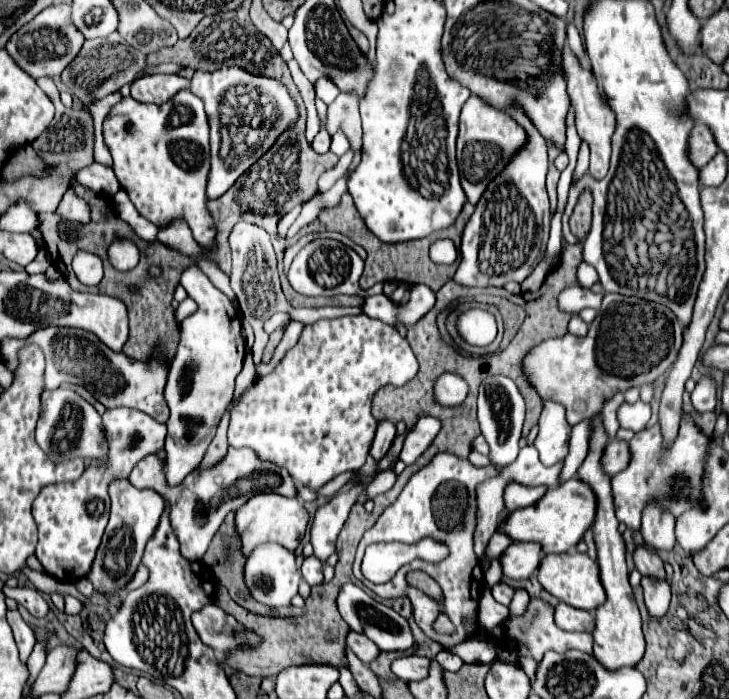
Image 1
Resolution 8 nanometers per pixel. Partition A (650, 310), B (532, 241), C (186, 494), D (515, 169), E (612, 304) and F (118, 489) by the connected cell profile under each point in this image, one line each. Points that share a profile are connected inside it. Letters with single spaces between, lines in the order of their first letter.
A E
B D
C
F

